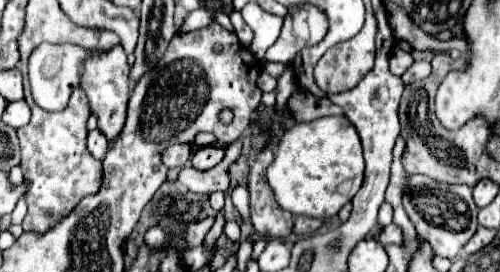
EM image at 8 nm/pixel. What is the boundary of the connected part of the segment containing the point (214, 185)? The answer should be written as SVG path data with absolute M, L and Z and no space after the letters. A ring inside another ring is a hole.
M225 157L213 169L197 171L193 167L183 167L179 171L179 183L187 185L189 191L211 195L213 191L227 191L229 185L229 165L233 163L231 157Z

